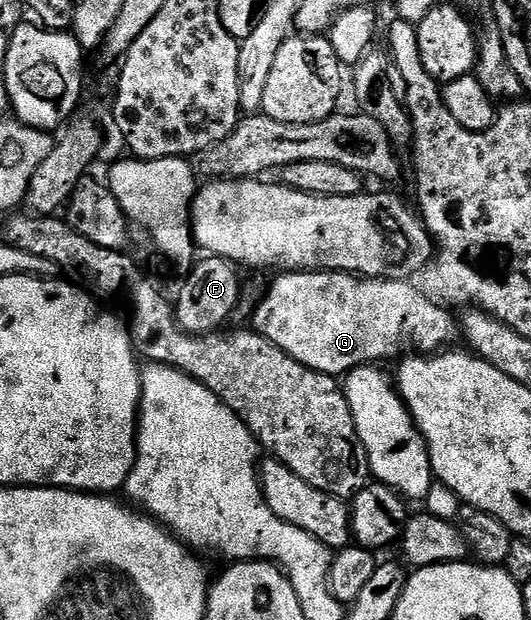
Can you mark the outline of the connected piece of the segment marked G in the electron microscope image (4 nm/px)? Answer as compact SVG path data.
M284 271L268 289L268 298L253 315L255 332L270 339L286 355L319 373L339 378L361 365L384 363L387 357L399 358L409 351L435 355L447 350L458 337L458 321L440 305L435 305L418 286L407 281L385 281L382 277L362 277L355 273L331 271Z

